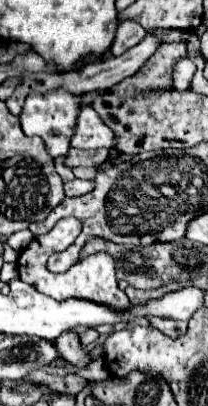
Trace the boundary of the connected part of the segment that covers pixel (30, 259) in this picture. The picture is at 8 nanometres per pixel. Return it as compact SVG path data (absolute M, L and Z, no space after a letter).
M63 218L55 224L55 228L43 236L35 236L31 240L31 244L21 252L19 260L17 260L17 268L19 268L19 278L31 286L35 286L41 294L47 294L55 300L67 300L67 298L85 298L85 300L93 300L117 310L125 310L129 306L129 298L123 290L119 290L117 286L117 278L115 278L115 262L107 252L95 252L79 262L75 262L75 266L71 266L71 270L63 272L63 274L55 274L51 270L47 270L47 258L53 252L61 252L65 250L69 244L73 244L73 240L77 238L81 230L81 224L75 218Z

